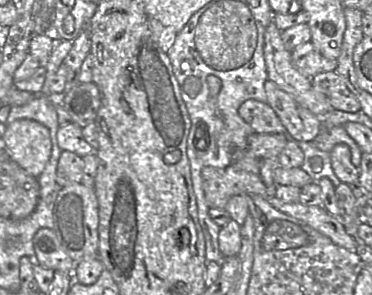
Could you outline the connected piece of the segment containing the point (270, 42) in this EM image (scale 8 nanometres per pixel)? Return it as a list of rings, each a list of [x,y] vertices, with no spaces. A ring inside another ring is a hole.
[[[274,21],[270,22],[264,36],[264,58],[268,79],[290,94],[301,106],[309,109],[319,117],[324,117],[333,110],[328,97],[313,85],[311,78],[301,74],[293,66],[291,56],[291,51],[284,44],[282,31],[280,31]]]

